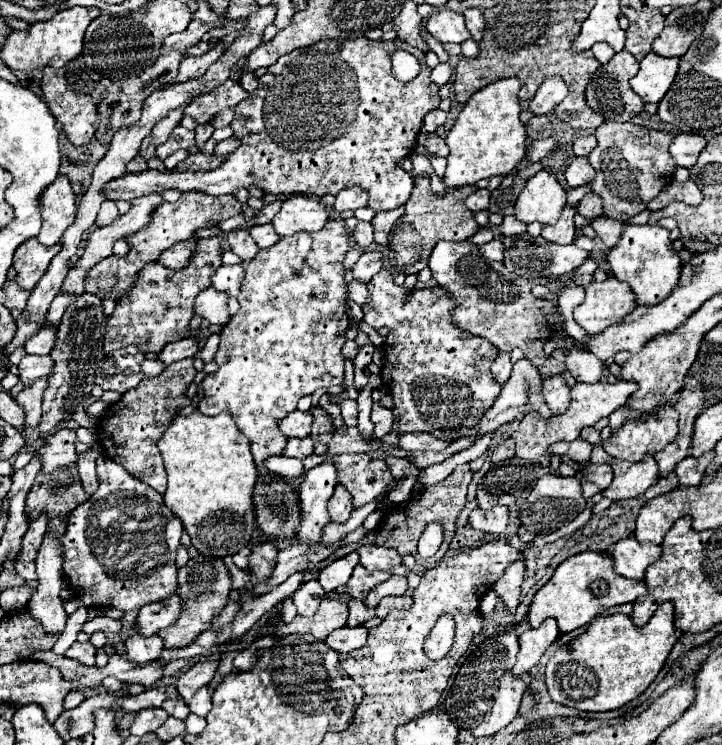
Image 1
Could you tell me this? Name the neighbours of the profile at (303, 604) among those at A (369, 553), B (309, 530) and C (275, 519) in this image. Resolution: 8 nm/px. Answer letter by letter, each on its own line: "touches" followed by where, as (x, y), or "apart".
A: apart
B: apart
C: apart

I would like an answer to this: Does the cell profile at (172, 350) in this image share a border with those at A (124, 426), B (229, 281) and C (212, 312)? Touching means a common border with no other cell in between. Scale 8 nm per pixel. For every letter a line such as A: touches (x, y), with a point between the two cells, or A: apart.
A: touches (177, 360)
B: apart
C: apart

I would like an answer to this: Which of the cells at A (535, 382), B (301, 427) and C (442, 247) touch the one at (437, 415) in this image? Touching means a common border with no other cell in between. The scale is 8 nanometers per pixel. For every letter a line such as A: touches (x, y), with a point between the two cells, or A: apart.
A: touches (486, 411)
B: apart
C: touches (462, 329)

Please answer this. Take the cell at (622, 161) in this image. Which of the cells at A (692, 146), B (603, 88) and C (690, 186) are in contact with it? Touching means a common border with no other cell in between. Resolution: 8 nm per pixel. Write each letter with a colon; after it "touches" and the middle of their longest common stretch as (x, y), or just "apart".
A: touches (670, 153)
B: touches (618, 121)
C: touches (658, 193)

